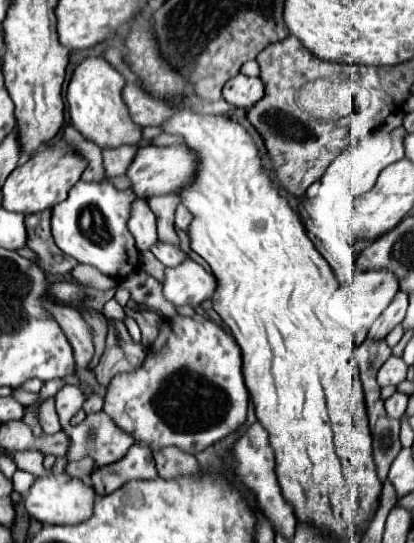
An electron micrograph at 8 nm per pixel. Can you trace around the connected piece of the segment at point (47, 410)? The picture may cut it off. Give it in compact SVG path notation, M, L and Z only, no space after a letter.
M47 399L41 407L39 407L39 425L43 429L43 433L57 433L61 431L57 413L55 413L55 405L53 399Z

